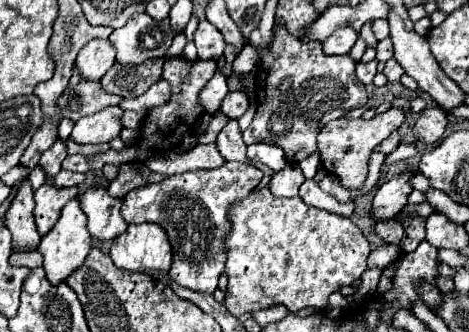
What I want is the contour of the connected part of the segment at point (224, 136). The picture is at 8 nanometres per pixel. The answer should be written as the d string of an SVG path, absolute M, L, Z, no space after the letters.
M230 121L218 135L216 139L216 147L220 151L220 155L226 159L226 161L238 161L238 163L246 163L246 165L252 165L260 169L264 175L274 175L274 171L269 167L262 165L260 162L248 159L246 157L246 145L242 141L242 133L238 129L238 123L236 121Z

